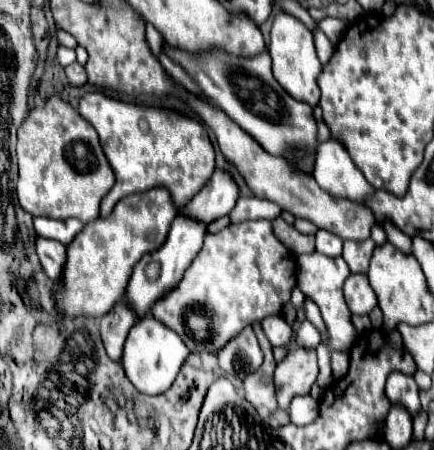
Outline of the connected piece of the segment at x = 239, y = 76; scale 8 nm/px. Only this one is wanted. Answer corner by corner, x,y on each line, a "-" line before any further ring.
163,43
169,59
181,65
201,87
201,91
223,109
245,133
249,133
271,155
283,155
293,145
305,145
317,149
317,123
313,109
307,103
295,101
285,95
281,85
271,73
269,53
253,55
253,59
241,59
241,55
221,55
221,51
205,51
205,55
189,55
181,47
169,47

